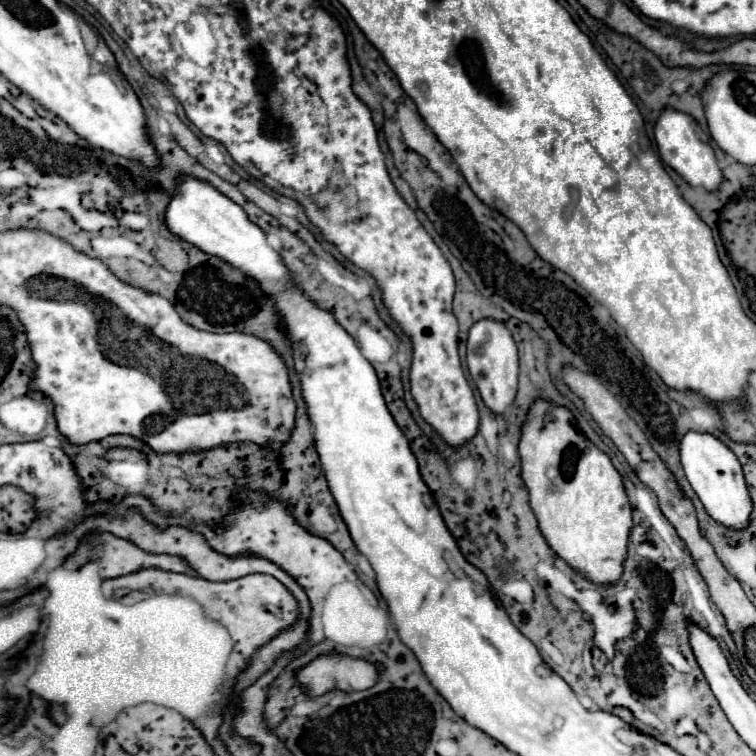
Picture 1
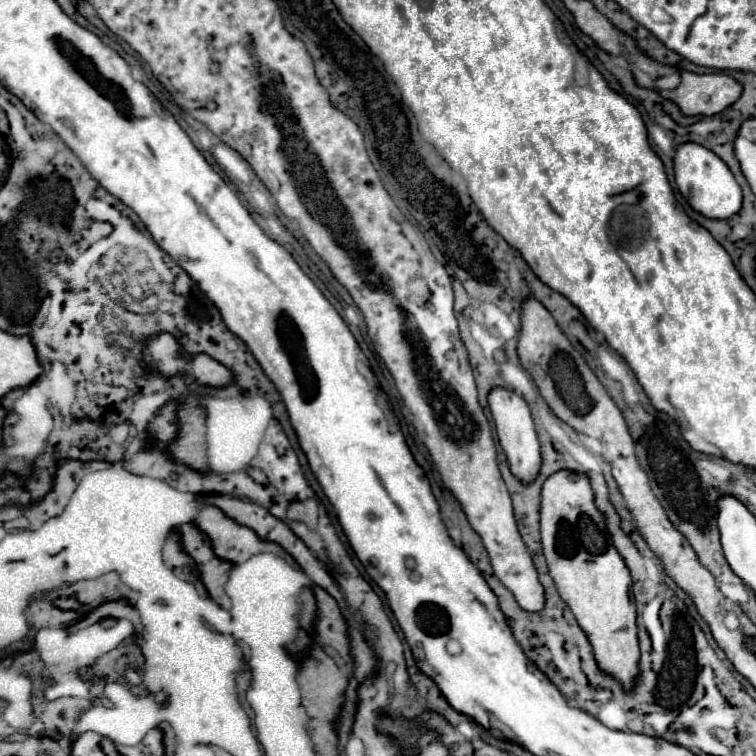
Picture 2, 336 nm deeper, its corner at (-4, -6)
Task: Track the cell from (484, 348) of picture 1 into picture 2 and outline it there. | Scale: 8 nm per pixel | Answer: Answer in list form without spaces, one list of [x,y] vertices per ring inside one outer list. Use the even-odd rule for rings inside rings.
[[[492,387],[488,393],[488,405],[490,405],[492,417],[496,423],[498,441],[508,457],[512,473],[524,483],[534,481],[534,477],[538,475],[538,469],[540,469],[540,443],[538,443],[534,421],[532,421],[532,415],[530,415],[530,409],[528,409],[524,397],[512,389]]]

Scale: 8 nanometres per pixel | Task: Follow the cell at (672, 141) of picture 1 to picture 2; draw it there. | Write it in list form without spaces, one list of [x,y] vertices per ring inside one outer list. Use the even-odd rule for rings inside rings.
[[[682,143],[674,155],[676,185],[690,207],[710,219],[728,219],[742,207],[742,191],[728,165],[710,149],[698,143]]]

